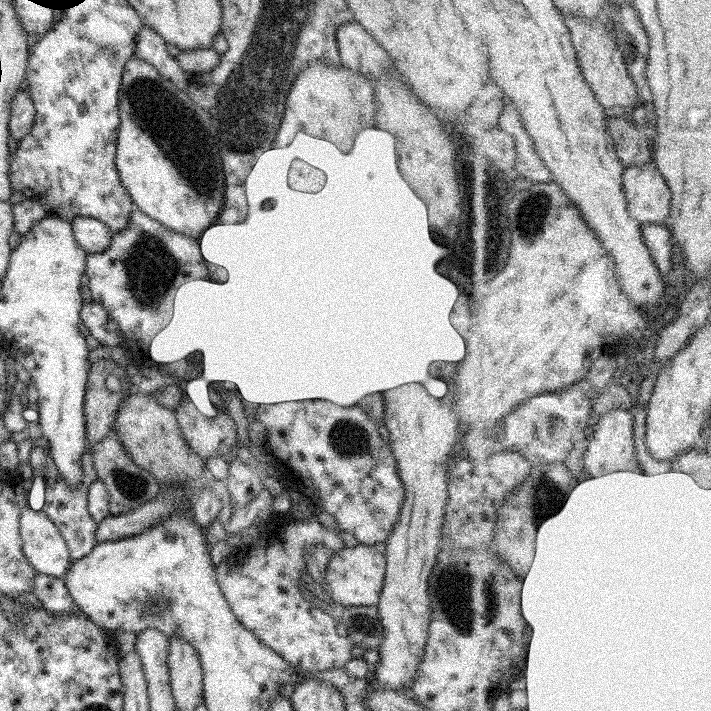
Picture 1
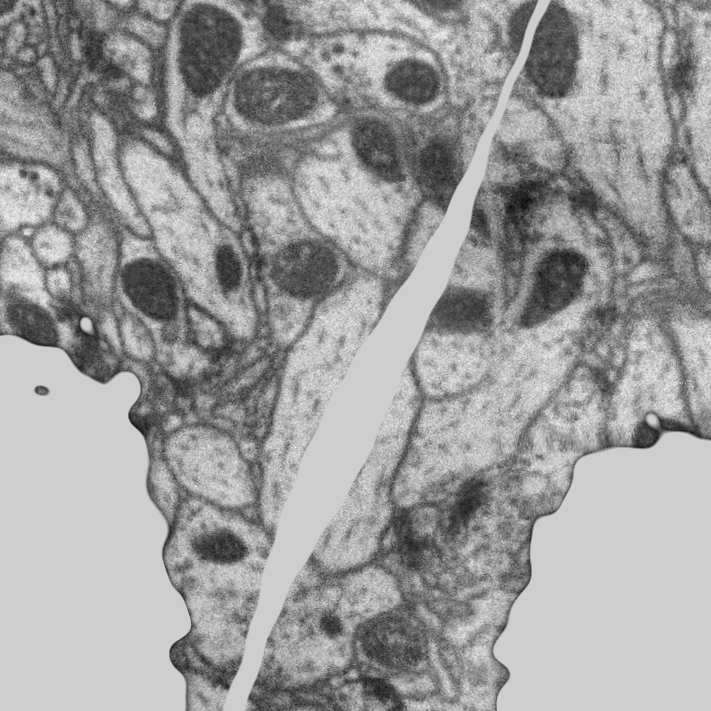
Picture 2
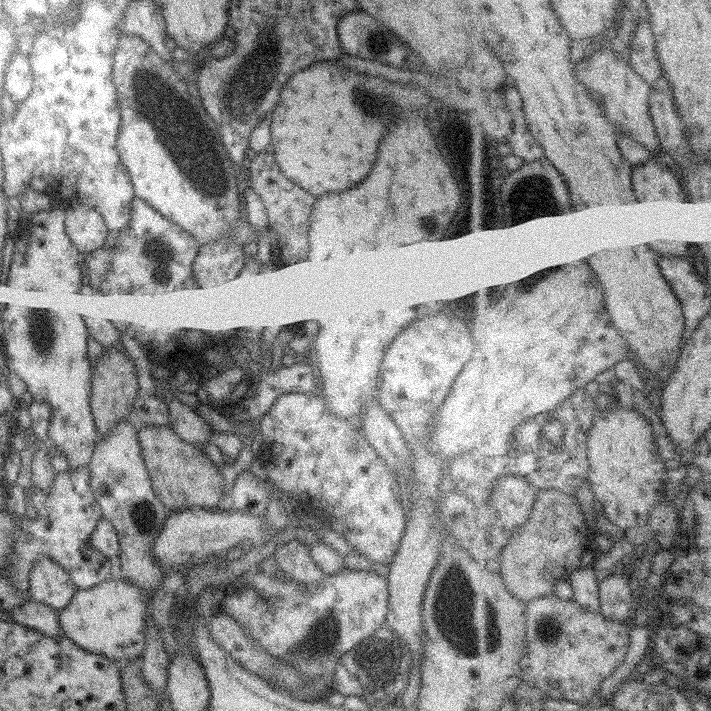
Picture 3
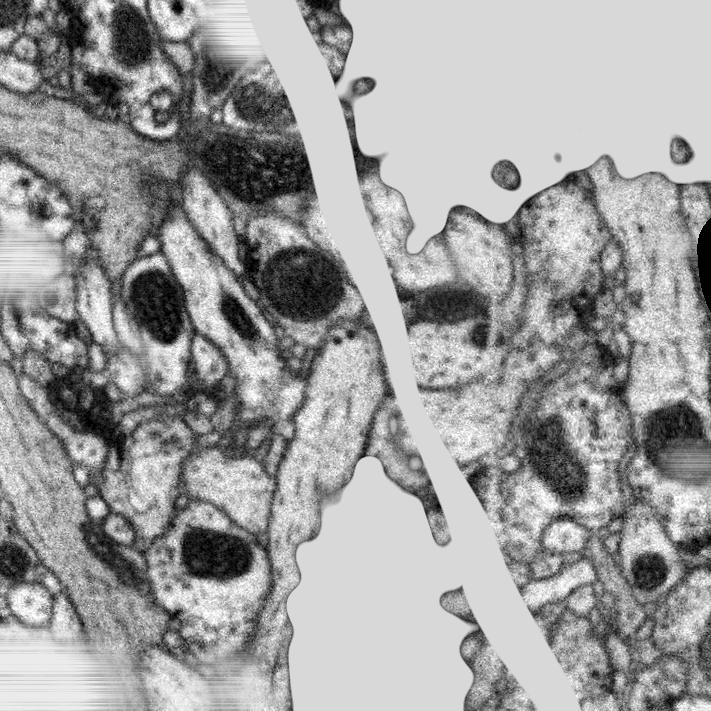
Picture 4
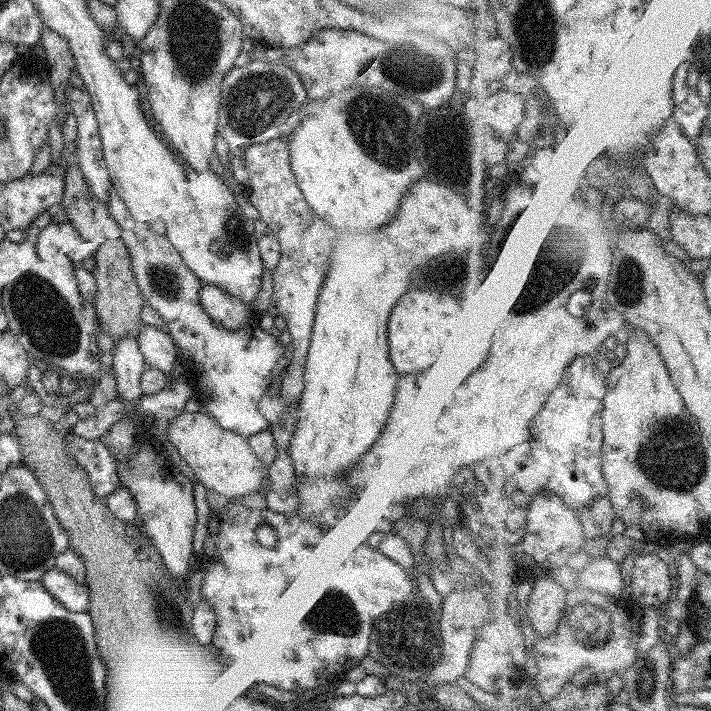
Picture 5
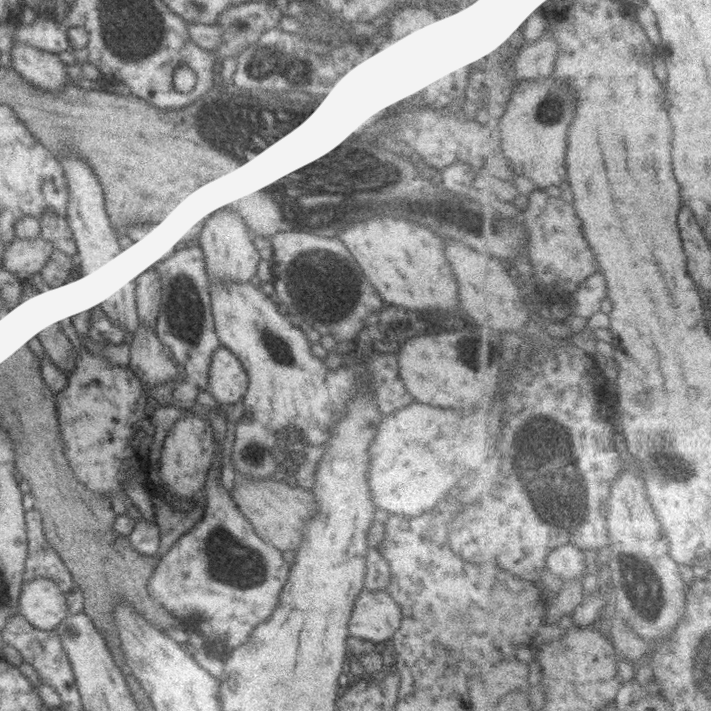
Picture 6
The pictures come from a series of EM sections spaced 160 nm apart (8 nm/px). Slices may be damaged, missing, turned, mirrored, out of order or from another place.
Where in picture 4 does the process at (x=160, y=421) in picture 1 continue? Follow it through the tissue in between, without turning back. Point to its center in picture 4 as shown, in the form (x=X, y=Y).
(x=239, y=487)

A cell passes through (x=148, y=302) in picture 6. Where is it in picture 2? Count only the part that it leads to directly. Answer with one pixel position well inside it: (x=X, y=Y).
(x=136, y=343)

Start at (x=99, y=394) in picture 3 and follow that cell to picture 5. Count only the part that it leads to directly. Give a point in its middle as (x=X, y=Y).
(x=117, y=307)

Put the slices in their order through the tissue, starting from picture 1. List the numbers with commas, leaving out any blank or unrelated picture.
1, 3, 5, 2, 4, 6

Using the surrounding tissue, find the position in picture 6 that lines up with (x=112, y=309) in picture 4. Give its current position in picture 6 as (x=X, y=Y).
(x=135, y=313)

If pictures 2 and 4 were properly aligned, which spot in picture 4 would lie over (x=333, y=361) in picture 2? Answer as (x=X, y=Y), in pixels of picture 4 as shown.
(x=344, y=375)

